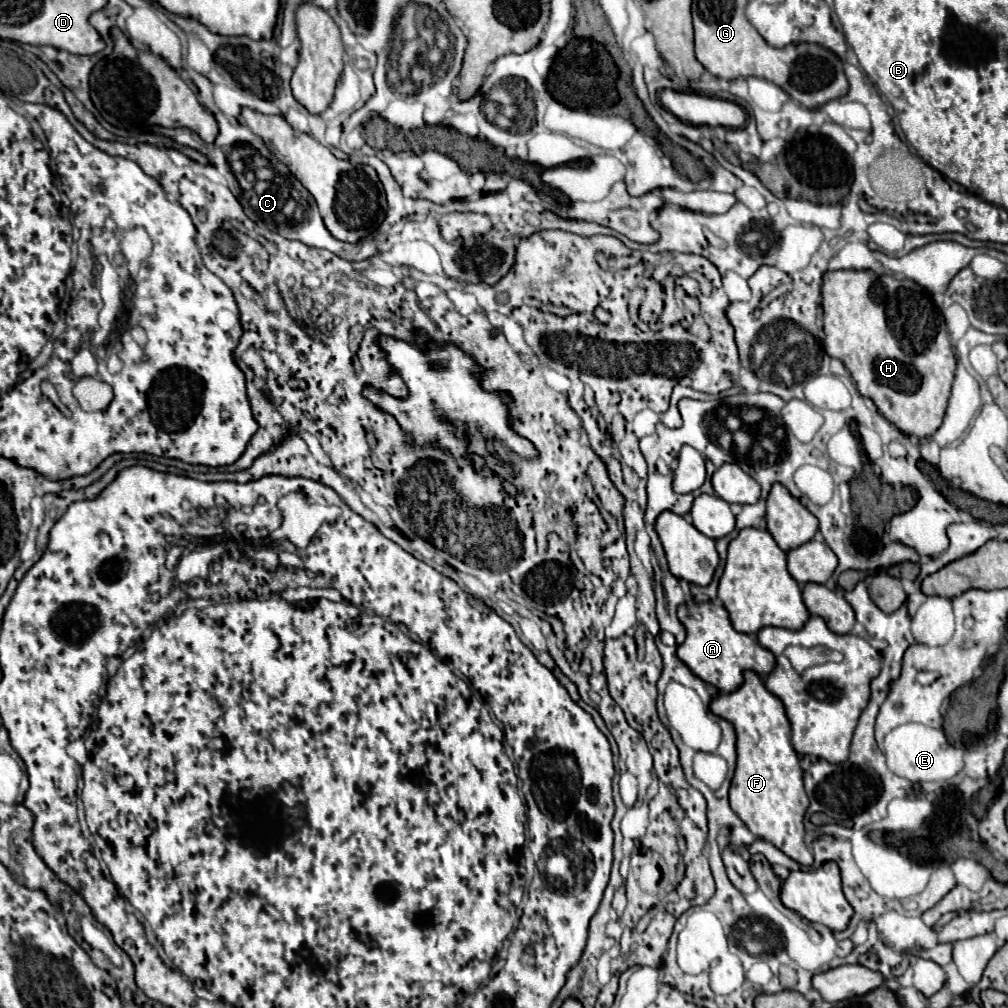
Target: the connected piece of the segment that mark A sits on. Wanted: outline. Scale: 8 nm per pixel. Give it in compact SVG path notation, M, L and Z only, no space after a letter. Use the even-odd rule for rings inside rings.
M698 603L698 605L680 605L678 607L678 619L686 627L686 639L682 645L678 645L678 659L702 681L714 685L720 691L736 691L742 683L742 673L746 669L768 675L774 669L774 655L764 649L756 637L748 633L738 633L726 609L720 603Z

